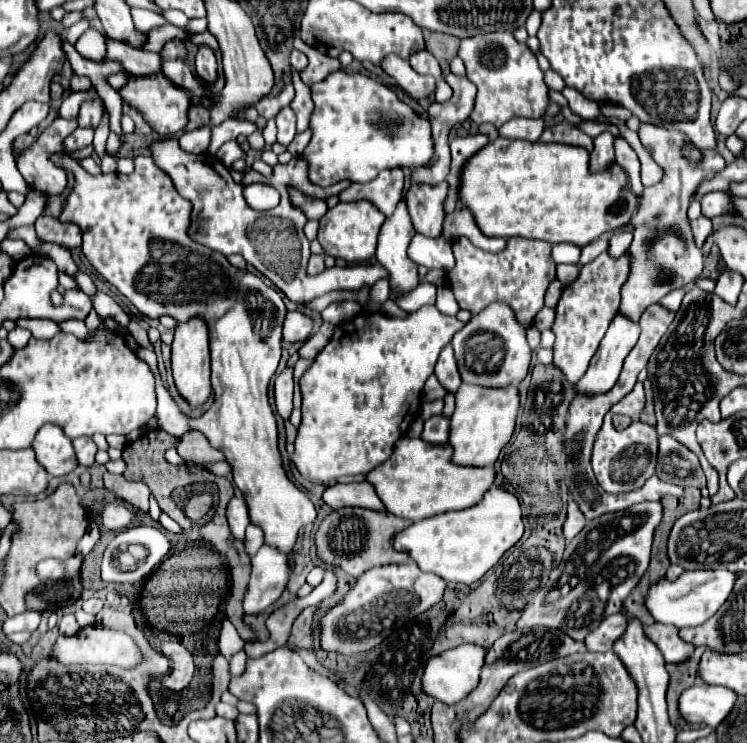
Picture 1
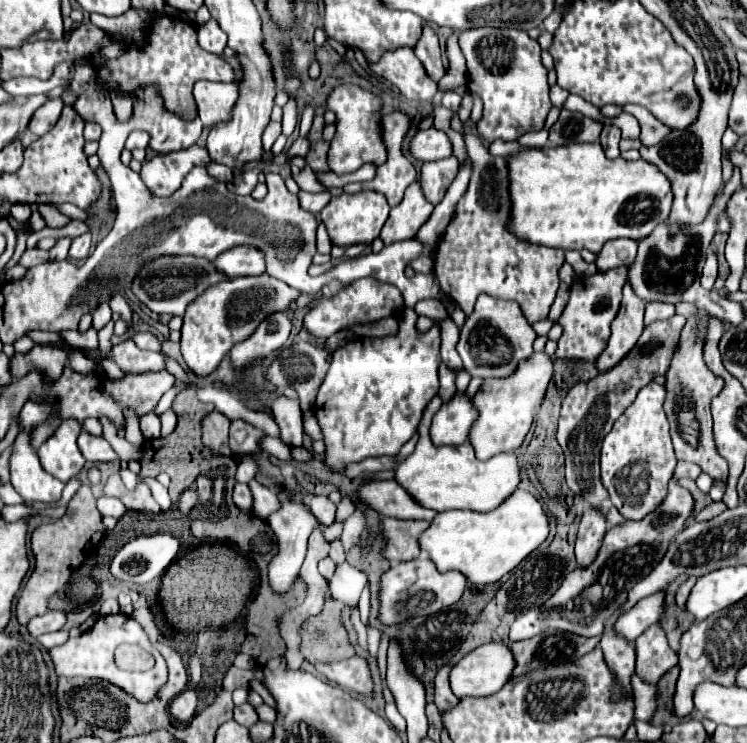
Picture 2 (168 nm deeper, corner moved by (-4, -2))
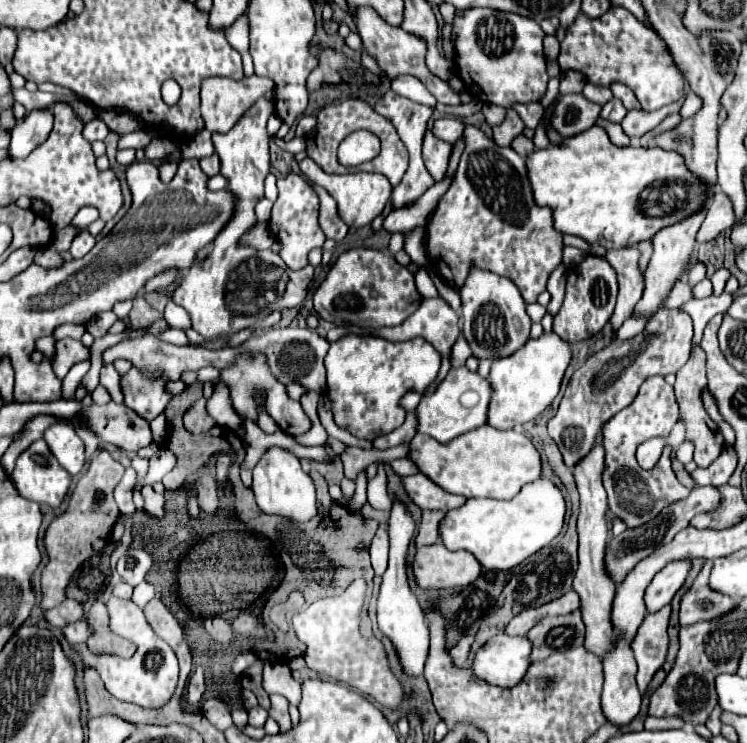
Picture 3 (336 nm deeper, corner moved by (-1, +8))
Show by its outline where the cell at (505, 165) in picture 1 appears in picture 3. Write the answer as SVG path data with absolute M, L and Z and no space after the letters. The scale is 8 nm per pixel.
M594 126L586 132L566 138L562 146L548 146L544 150L534 150L528 160L528 178L534 190L534 200L540 206L550 206L554 210L554 228L564 234L574 234L590 244L600 244L606 250L636 246L694 212L700 212L706 204L708 186L694 176L678 152L662 150L658 146L614 146L604 128Z

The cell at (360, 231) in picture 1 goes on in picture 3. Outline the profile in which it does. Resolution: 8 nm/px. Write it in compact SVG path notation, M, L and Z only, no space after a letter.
M304 158L300 162L300 170L306 176L308 182L322 186L336 202L338 202L338 214L348 226L366 226L370 224L378 214L382 214L390 194L392 184L386 180L386 176L380 176L378 172L358 172L358 174L326 174L316 164L310 164L310 158Z

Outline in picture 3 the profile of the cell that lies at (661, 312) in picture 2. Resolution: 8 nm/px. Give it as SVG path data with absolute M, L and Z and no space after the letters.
M628 318L618 330L616 330L616 340L628 340L634 338L638 332L642 332L644 320L642 318Z

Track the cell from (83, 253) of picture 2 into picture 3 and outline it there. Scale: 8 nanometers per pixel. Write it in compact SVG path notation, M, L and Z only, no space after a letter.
M80 232L80 234L74 238L72 248L70 248L72 258L82 258L82 256L86 256L86 254L94 248L94 244L96 244L96 240L94 240L94 236L92 236L90 232Z

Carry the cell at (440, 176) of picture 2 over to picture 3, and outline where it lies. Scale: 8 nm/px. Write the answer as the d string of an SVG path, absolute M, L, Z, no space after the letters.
M430 118L428 122L428 132L426 132L426 138L424 138L424 164L426 168L430 170L432 178L438 182L444 178L444 172L448 168L448 158L450 158L450 152L452 152L452 144L446 144L444 140L438 140L434 134L432 134L432 126L434 126L434 118Z

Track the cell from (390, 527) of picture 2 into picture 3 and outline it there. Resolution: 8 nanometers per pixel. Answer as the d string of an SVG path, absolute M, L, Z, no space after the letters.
M426 510L422 514L422 522L420 522L420 530L416 536L416 546L426 546L426 544L436 544L440 540L440 522L444 518L444 512L434 512L434 510Z

